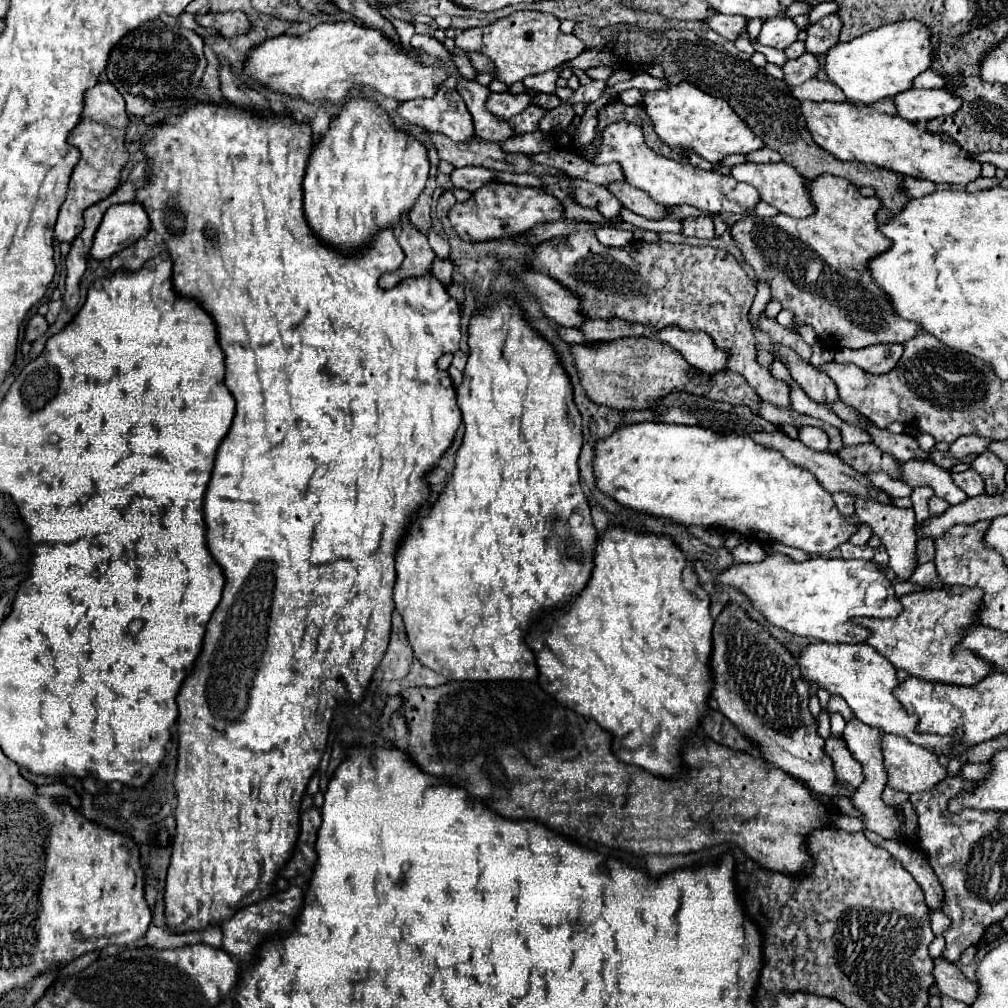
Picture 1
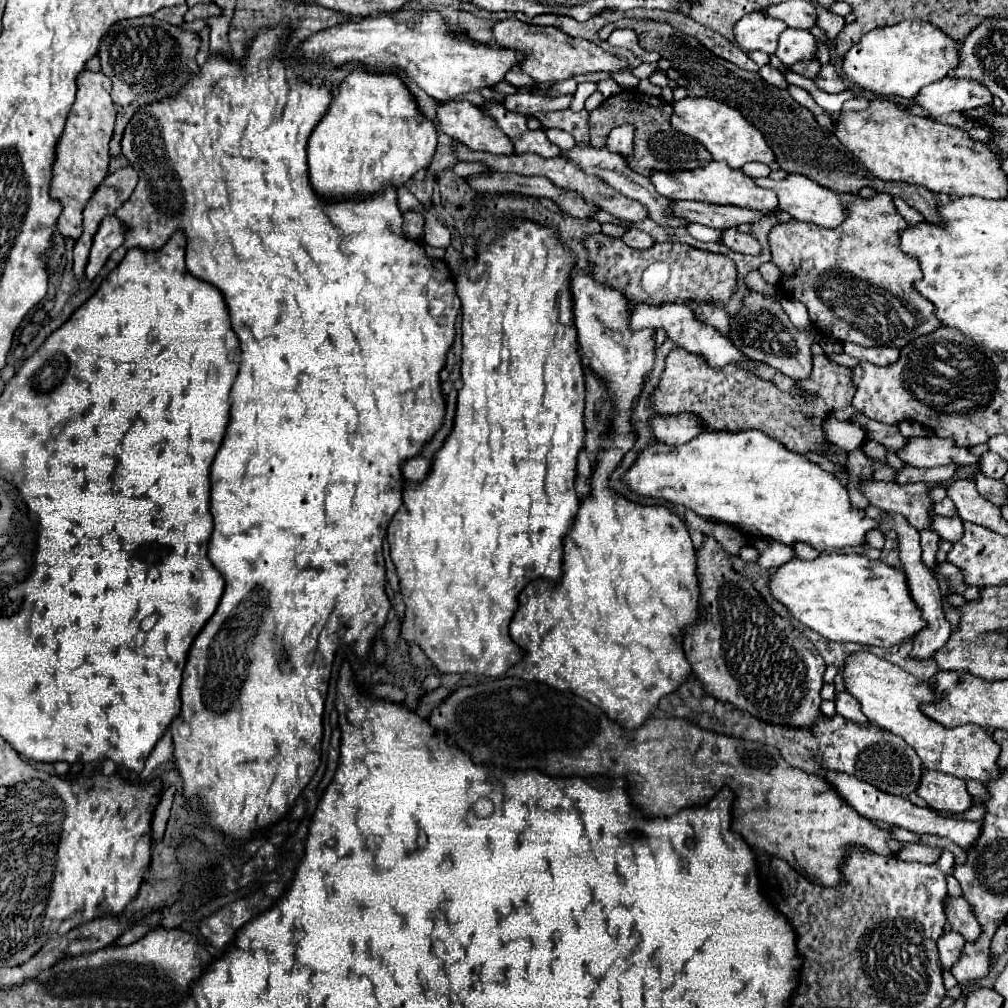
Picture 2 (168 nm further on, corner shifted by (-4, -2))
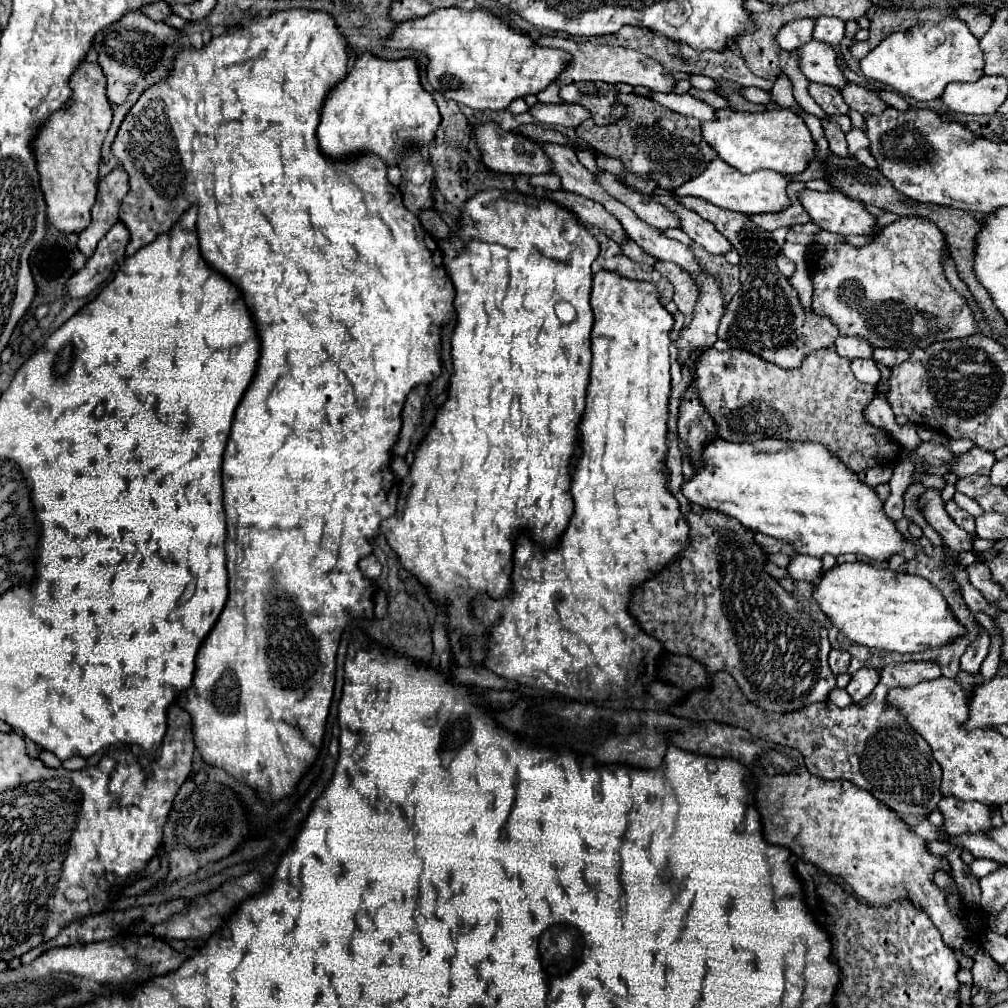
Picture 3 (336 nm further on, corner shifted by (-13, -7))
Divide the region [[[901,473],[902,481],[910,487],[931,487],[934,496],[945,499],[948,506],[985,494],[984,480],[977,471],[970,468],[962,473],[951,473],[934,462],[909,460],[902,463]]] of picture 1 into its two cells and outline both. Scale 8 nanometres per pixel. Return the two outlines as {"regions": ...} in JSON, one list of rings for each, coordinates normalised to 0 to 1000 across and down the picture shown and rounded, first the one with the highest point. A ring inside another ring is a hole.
{"regions":[[[[902,456],[894,462],[895,477],[905,484],[924,483],[927,492],[938,495],[940,502],[950,501],[960,494],[945,478],[942,466],[928,461],[927,458]]],[[[961,464],[954,469],[945,468],[944,473],[947,481],[957,487],[960,494],[977,490],[976,476],[969,467]]]]}

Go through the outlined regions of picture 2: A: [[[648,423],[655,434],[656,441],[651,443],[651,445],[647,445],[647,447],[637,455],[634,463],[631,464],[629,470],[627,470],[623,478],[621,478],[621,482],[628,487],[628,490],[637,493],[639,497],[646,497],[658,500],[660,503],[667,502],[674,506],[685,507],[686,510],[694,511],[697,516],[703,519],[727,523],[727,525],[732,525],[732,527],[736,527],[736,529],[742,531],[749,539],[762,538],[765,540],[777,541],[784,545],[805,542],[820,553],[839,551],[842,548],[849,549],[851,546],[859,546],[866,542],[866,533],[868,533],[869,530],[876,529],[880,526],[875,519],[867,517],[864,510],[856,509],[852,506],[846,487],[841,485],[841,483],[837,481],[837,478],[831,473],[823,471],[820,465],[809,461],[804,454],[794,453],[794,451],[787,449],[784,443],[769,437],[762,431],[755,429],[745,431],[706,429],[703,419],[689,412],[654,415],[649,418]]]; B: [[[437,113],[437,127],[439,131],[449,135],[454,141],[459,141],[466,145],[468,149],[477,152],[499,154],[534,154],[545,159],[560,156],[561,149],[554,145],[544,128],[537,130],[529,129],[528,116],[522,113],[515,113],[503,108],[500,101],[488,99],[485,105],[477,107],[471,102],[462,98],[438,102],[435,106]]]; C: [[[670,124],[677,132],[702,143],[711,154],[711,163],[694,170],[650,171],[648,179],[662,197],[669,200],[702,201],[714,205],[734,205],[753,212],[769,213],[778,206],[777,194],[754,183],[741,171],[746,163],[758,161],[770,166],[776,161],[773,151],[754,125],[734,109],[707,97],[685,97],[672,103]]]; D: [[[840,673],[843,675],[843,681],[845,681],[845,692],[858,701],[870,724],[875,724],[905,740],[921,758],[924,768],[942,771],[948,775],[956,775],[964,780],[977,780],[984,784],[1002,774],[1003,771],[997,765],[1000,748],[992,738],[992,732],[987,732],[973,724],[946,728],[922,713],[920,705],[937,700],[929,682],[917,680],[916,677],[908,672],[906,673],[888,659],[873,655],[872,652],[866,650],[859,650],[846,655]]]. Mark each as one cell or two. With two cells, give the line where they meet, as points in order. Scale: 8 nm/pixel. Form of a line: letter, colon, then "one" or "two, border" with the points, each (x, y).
A: two, border (705, 429), (680, 444), (673, 445), (662, 440), (656, 440)
B: two, border (480, 107), (480, 110), (508, 137), (514, 151)
C: two, border (712, 160), (722, 160), (731, 167), (739, 169)
D: one

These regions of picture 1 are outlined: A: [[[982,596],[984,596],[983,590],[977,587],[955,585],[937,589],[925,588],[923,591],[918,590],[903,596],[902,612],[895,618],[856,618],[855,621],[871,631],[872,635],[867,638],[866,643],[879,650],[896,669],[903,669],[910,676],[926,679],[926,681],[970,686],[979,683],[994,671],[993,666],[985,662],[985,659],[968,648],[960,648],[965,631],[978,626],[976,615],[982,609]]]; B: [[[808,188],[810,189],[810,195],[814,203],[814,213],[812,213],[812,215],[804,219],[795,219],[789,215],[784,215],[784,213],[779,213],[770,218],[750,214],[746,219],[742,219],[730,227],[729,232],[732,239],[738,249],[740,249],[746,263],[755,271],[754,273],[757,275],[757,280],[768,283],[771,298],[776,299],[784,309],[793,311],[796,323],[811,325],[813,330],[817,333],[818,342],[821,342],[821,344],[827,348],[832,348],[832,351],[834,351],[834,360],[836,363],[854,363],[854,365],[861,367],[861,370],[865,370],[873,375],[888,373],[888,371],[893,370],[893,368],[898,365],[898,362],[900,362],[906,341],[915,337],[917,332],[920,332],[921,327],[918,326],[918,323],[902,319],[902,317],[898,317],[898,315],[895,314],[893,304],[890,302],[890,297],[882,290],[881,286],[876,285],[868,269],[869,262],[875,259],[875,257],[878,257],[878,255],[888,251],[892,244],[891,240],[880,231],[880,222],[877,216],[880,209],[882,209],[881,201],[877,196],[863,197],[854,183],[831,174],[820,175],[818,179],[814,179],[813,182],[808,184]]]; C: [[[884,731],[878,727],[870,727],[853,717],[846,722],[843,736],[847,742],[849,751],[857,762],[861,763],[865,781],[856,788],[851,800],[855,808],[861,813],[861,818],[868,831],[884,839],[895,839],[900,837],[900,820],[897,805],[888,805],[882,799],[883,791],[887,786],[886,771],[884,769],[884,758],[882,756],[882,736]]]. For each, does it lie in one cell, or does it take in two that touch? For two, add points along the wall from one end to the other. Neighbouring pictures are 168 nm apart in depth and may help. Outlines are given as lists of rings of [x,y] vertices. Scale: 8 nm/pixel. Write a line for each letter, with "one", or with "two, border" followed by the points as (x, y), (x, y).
A: one
B: two, border (903, 344), (877, 343), (862, 348), (839, 348), (834, 352)
C: one

